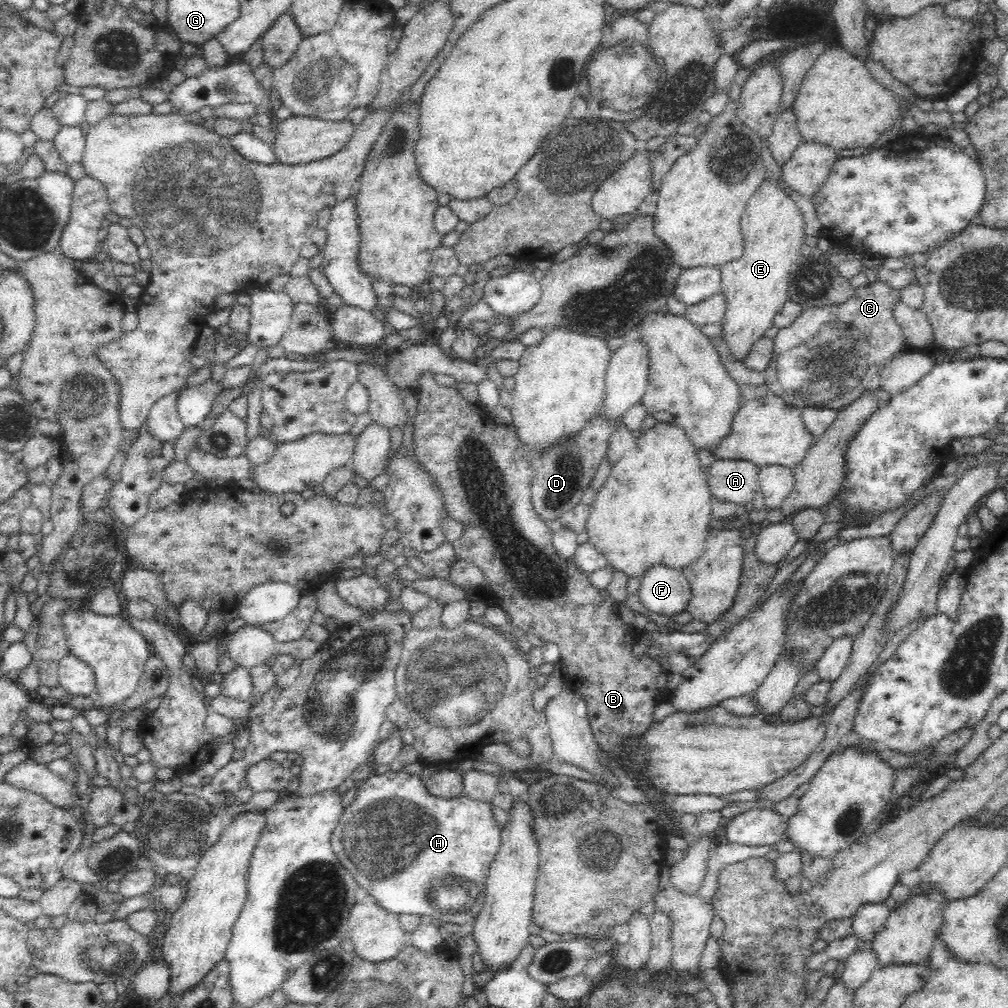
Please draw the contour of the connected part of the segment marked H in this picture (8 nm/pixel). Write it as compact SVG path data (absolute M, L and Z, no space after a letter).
M390 770L385 774L376 773L374 776L370 775L369 778L358 783L356 799L344 809L332 833L332 851L334 851L334 855L337 858L340 858L340 865L344 865L346 871L352 874L352 877L356 880L356 883L366 890L376 900L376 903L387 912L398 916L414 914L422 919L440 919L444 924L456 922L458 925L463 925L473 922L478 917L480 910L483 910L481 904L485 899L484 892L487 877L490 864L494 862L498 847L500 847L502 826L496 823L496 819L493 817L491 809L493 804L491 802L477 801L462 794L452 798L438 798L437 796L432 796L426 790L426 785L423 782L418 775L410 775L406 771Z

